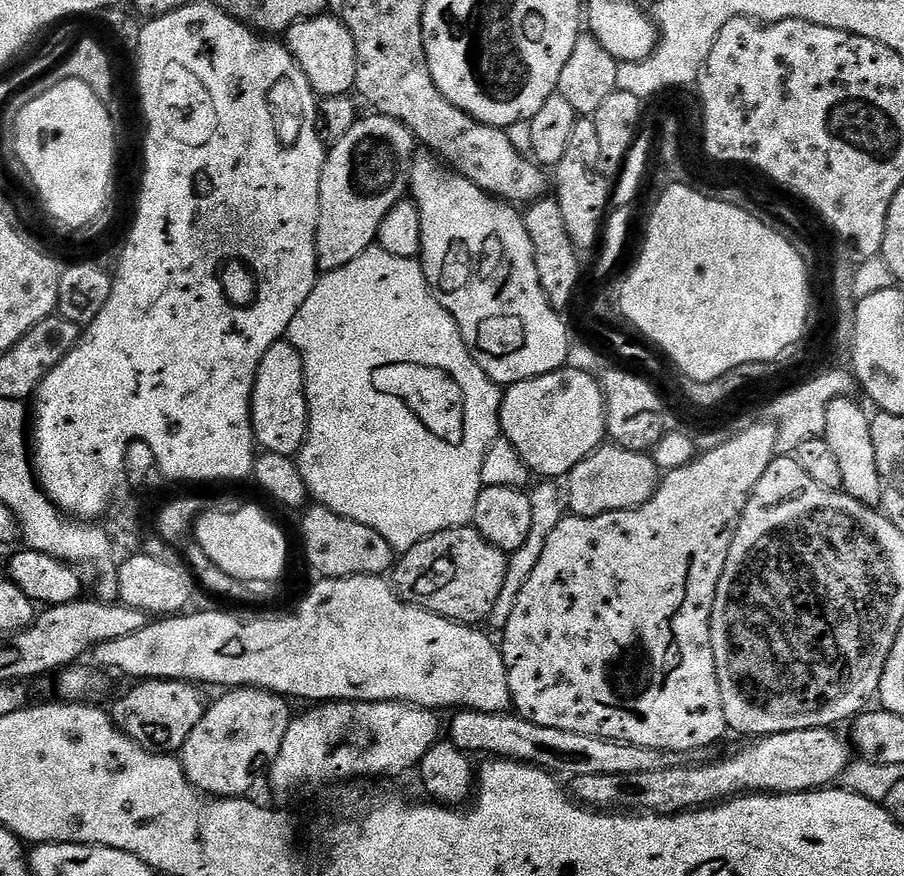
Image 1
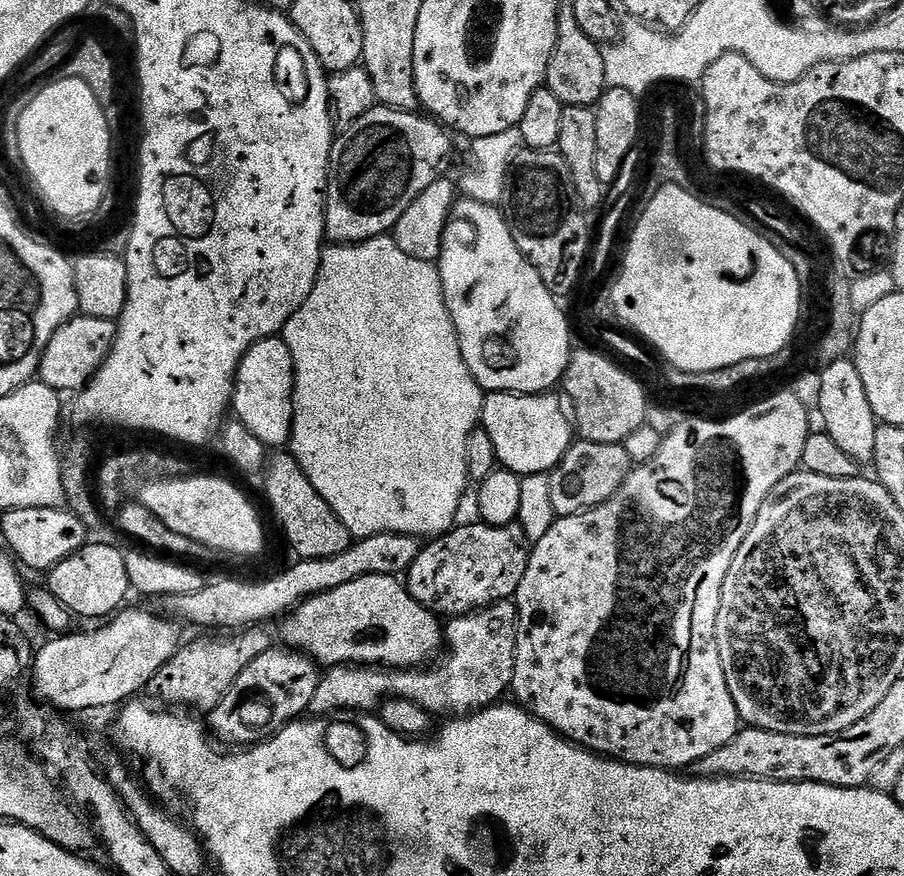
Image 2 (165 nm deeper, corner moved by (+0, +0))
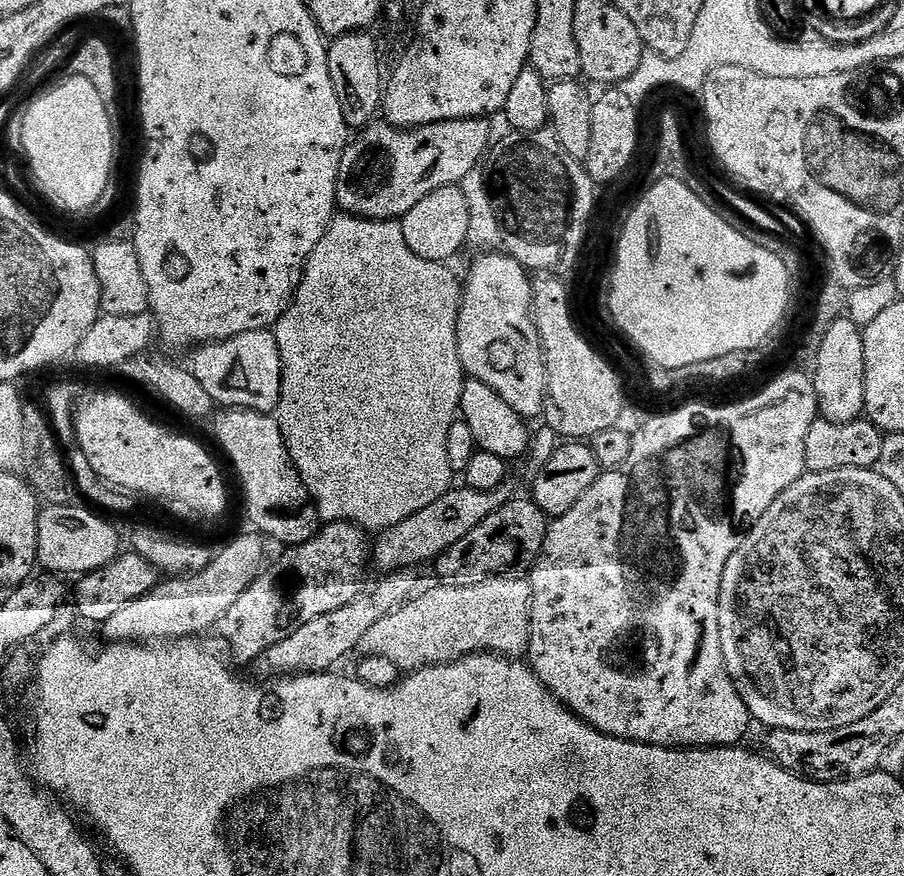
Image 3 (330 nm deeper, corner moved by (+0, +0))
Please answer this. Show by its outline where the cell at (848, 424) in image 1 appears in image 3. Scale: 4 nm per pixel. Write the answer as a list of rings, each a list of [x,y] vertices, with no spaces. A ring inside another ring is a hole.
[[[841,318],[835,320],[826,330],[826,338],[822,338],[822,346],[818,350],[816,369],[810,373],[812,385],[816,391],[816,406],[819,415],[830,422],[846,424],[861,419],[865,415],[866,382],[864,381],[864,334],[861,325],[853,320]]]

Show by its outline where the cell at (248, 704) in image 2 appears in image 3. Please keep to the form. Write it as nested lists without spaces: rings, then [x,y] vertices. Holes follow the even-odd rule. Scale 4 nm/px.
[[[412,570],[387,573],[372,589],[361,591],[354,602],[342,606],[342,610],[333,610],[331,614],[322,614],[322,618],[314,618],[314,622],[302,626],[295,634],[290,634],[286,642],[278,642],[262,657],[262,665],[268,672],[273,672],[276,678],[289,676],[306,676],[309,674],[324,674],[335,666],[339,660],[344,660],[353,651],[359,649],[362,637],[380,621],[386,614],[394,614],[402,605],[407,604],[417,595],[417,573]]]

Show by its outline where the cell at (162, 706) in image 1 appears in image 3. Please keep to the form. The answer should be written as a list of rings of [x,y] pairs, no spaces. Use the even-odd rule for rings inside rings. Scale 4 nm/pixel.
[[[328,522],[310,542],[285,547],[284,557],[269,572],[261,571],[246,594],[241,594],[230,610],[218,618],[215,635],[232,643],[232,656],[238,663],[248,664],[251,660],[259,661],[266,650],[286,642],[290,634],[302,630],[314,618],[342,610],[365,587],[364,571],[370,568],[368,536],[357,524]]]

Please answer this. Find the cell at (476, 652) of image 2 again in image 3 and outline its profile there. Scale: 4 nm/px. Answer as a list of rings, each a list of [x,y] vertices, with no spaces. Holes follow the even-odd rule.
[[[495,576],[478,586],[441,583],[439,587],[421,591],[394,614],[386,614],[362,637],[359,651],[388,658],[404,674],[434,664],[452,664],[464,656],[527,657],[532,637],[532,585],[527,579]]]

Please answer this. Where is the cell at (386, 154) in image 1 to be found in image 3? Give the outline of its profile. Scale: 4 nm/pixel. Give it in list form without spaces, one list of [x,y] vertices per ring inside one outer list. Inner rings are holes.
[[[477,118],[443,120],[421,128],[396,128],[387,122],[369,124],[349,139],[342,154],[336,183],[337,209],[364,220],[399,221],[426,194],[459,185],[470,170],[481,167],[493,139],[487,123],[487,119]]]

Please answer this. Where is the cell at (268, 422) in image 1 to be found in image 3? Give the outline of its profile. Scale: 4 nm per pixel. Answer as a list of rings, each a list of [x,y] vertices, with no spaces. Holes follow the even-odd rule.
[[[275,331],[247,332],[229,340],[197,347],[190,371],[202,382],[206,394],[225,409],[245,408],[251,412],[275,413],[280,401],[282,362]]]

